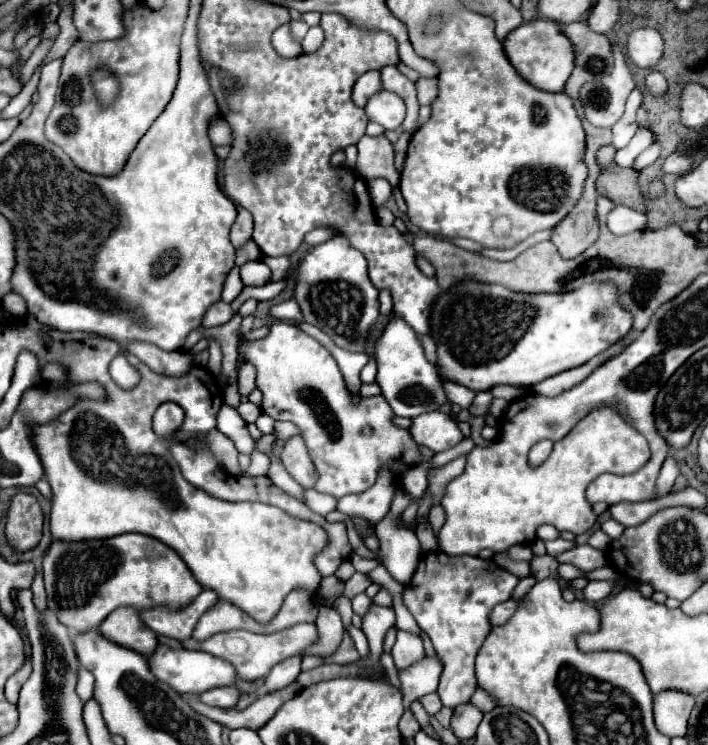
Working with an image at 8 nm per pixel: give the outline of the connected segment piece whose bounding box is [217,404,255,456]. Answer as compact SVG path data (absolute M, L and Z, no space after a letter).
M227 404L221 406L219 416L217 416L217 430L221 430L227 438L231 438L241 454L251 456L255 450L255 440L247 432L247 424L239 416L239 412Z

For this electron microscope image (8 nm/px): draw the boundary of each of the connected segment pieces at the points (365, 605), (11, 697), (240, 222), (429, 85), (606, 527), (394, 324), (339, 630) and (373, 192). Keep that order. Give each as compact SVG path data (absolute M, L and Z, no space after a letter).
M363 592L353 598L353 612L355 612L355 614L365 616L365 612L369 610L369 606L371 606L371 598L367 598Z
M27 660L27 662L23 664L23 668L21 668L15 676L11 676L11 678L7 680L7 684L5 684L5 698L7 698L11 704L17 704L19 690L21 690L21 686L23 686L23 682L29 678L29 674L31 674L31 662Z
M237 206L237 220L235 220L235 224L233 224L233 228L230 230L231 244L233 244L237 250L243 248L243 244L251 238L253 228L254 223L253 220L251 220L251 214L249 214L245 208Z
M417 80L417 98L421 106L429 106L437 98L437 80Z
M611 518L611 520L607 520L607 522L603 522L603 524L601 524L601 530L603 530L603 532L607 532L607 534L609 534L609 538L613 538L613 540L615 540L615 538L619 538L619 536L623 534L625 526L623 526L621 522L617 522L617 520L613 520L613 518Z
M391 312L391 320L375 340L375 360L379 368L375 382L379 384L383 398L397 416L413 418L425 412L433 412L447 402L443 382L437 376L437 368L425 358L419 334L395 312Z
M321 606L315 624L319 628L319 642L313 644L311 648L307 648L303 652L303 656L307 656L307 654L329 656L329 654L333 654L337 650L337 646L341 644L341 638L345 634L345 626L341 622L339 612L333 606Z
M385 178L369 180L367 182L367 190L369 190L369 196L371 196L371 204L375 208L383 206L389 200L389 196L391 196L391 184Z

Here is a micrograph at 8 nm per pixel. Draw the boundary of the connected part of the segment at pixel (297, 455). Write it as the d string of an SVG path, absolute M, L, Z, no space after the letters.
M293 436L285 442L281 450L281 460L287 468L287 472L303 486L303 488L313 488L317 482L317 472L315 466L311 464L309 452L305 448L305 442L301 436Z

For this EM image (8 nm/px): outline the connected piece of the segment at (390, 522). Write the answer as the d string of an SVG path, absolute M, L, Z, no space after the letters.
M399 486L395 490L387 516L375 524L375 534L381 542L381 554L385 558L383 564L389 570L389 574L401 584L409 582L421 554L421 546L415 532L399 526L399 516L411 502L413 496Z

